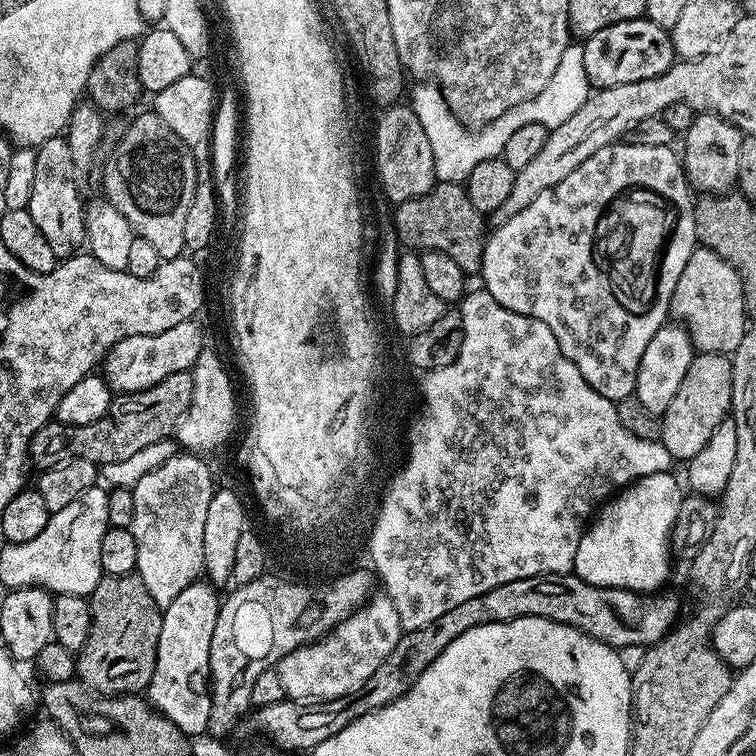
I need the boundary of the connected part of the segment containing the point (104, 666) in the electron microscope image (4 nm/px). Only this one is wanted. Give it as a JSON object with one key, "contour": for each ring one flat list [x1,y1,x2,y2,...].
{"contour":[[135,574,130,576,101,576,98,586,91,594,90,603,92,606,90,634,86,638,86,646,82,646,82,650,76,656,76,676,80,683,91,692,100,693,101,696,127,696,129,694,143,693,154,674,156,655,158,654,158,634,162,634,162,618,164,617,162,609,154,602,154,598,150,598,150,590,146,590,146,582,142,582,142,578]]}

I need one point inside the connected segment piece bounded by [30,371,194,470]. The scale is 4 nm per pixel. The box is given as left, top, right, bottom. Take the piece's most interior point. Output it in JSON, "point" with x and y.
{"point":[133,421]}

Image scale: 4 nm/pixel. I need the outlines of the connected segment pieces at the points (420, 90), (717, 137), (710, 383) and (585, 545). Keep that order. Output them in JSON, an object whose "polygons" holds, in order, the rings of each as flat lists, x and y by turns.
{"polygons":[[[580,42,569,43,568,49,562,54,562,62,558,62,558,70,554,70,554,78,538,95,506,110,502,118,485,124,479,131,465,128,462,121,450,110,446,98,440,92,437,84,431,82,416,82,411,85,410,107,418,114,418,122,422,122,422,130,426,130,426,138,430,142,430,151,434,153,434,170,437,181,446,184,458,184,467,181,470,170,478,166,478,162,486,162,495,156,503,157,504,147,514,130,521,126,541,124,546,129,557,128,566,122,581,107,582,102,590,94,590,85,586,78,586,65,582,54,584,45]],[[697,112,694,122,690,122,690,130,682,134,682,163,684,177,689,185,700,194,719,194,727,192,736,184,738,178,738,161,744,133,738,130,726,118,713,112]],[[702,352,695,356,690,362,690,370,686,370,686,378,682,378,682,386,678,386,678,394,666,406,664,415,660,417,660,443,666,446,666,450,672,455,673,461,687,462,710,442,710,434,718,430,722,421,729,419,732,407,730,406,730,370,732,361,728,356,722,354,710,354]],[[671,471,633,480,600,505,578,542,572,572,590,586,625,588,645,594,663,589,672,572,672,531,685,493]]]}

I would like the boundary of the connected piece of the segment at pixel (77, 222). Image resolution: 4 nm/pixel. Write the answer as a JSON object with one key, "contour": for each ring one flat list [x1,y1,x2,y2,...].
{"contour":[[63,135,50,138,36,148,38,167,34,174,34,190,30,190,27,209,34,218,38,230,46,238,46,243,54,249,57,258,75,256,85,247,85,201,80,201,80,184,71,148]]}

